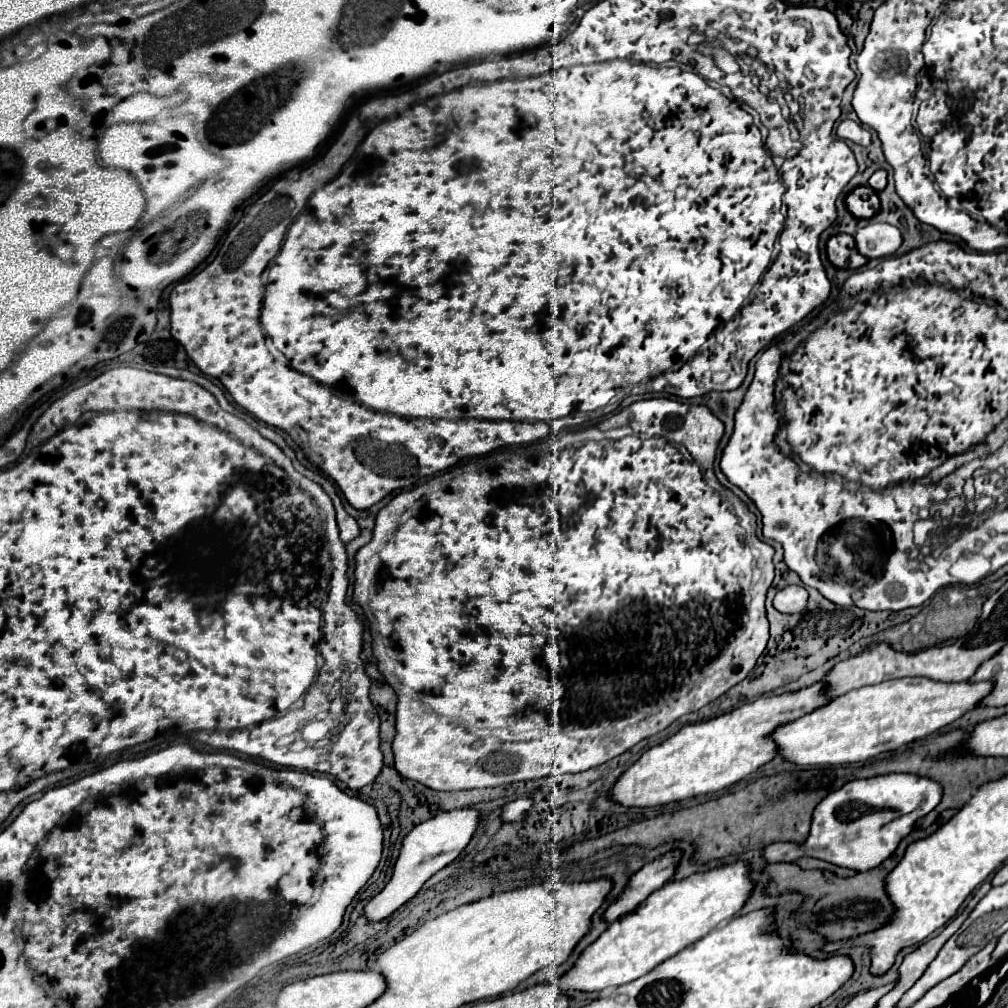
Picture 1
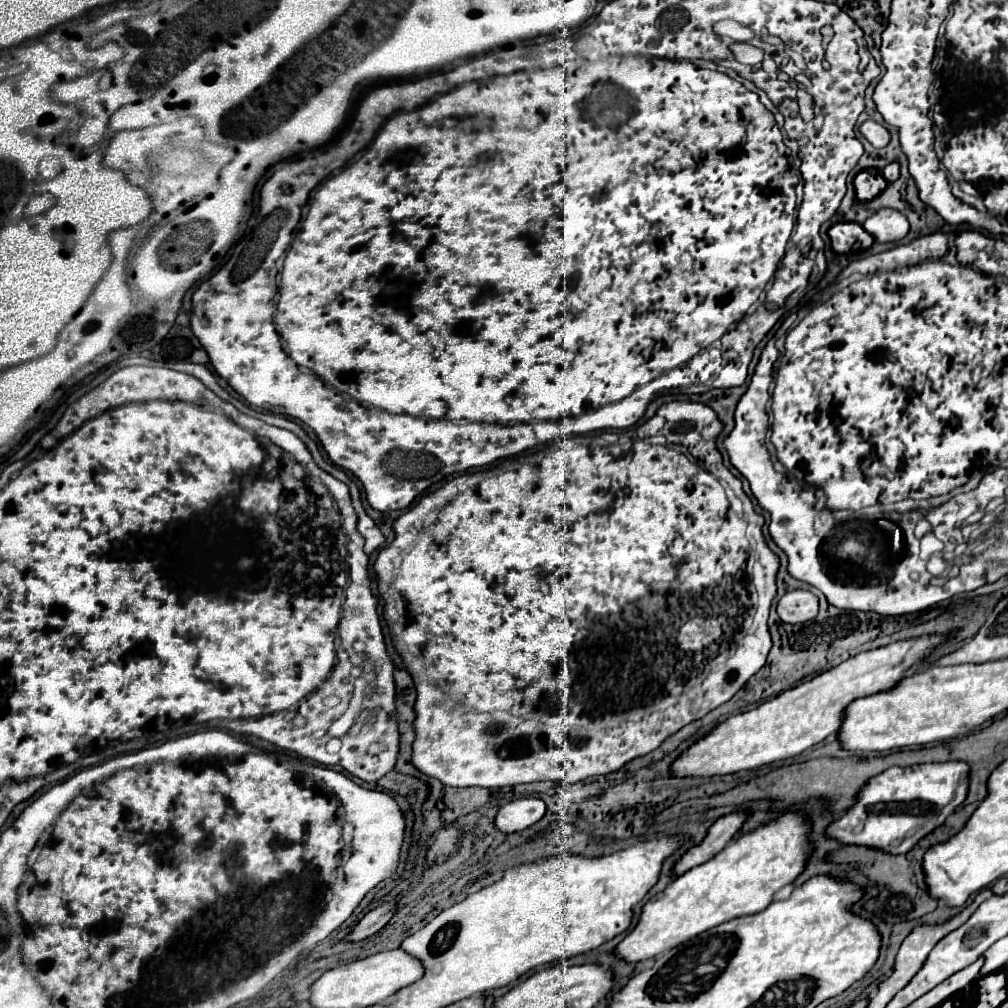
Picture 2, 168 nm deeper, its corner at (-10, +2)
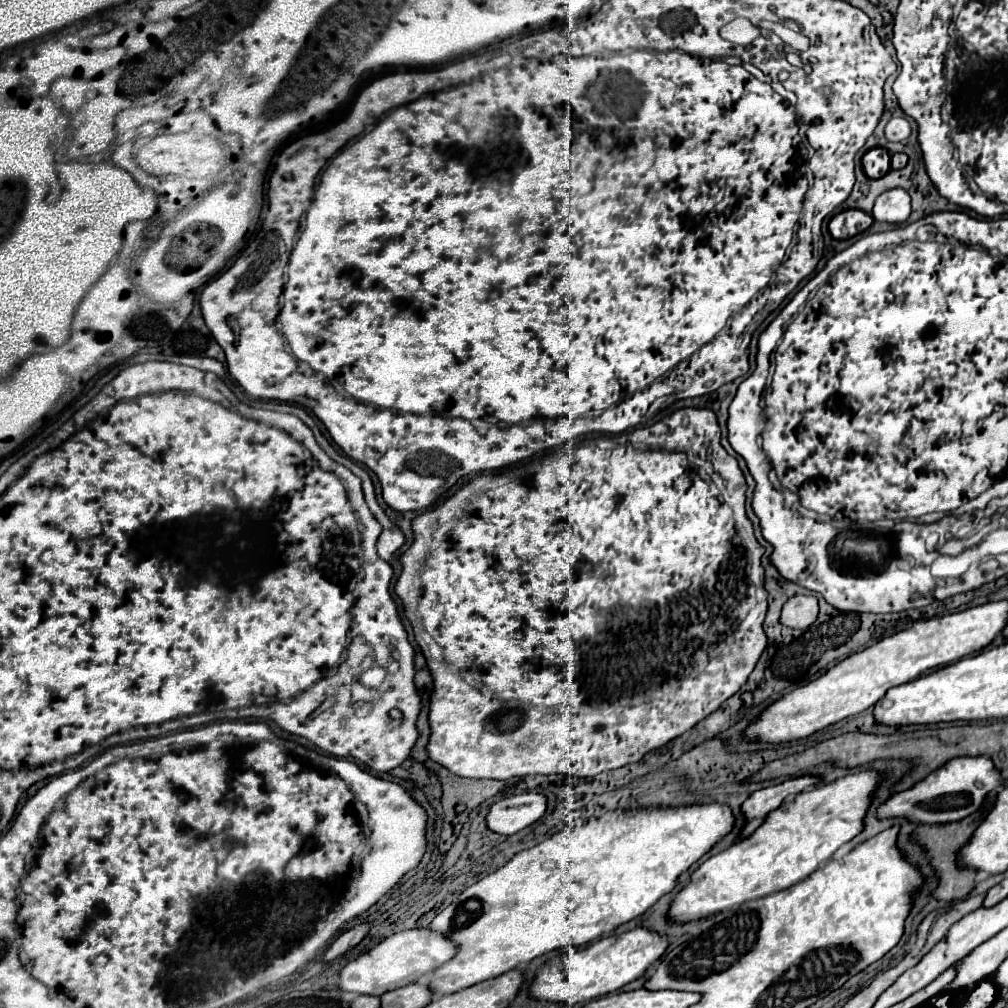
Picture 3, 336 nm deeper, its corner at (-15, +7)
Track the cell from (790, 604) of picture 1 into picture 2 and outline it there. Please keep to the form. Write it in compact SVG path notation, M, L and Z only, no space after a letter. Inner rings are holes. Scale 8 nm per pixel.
M790 591L786 593L776 607L776 613L782 623L806 623L818 615L818 597L810 591Z

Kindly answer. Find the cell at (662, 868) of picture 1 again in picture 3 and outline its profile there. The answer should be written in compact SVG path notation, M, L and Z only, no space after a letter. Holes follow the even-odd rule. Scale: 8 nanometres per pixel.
M803 776L803 778L791 778L791 780L785 780L781 784L775 784L775 786L769 786L769 788L763 788L763 790L753 792L743 802L743 806L741 806L741 812L745 816L745 826L741 828L739 838L749 836L765 820L765 816L771 810L779 808L779 804L783 802L785 796L799 794L799 792L803 792L809 786L815 786L815 784L817 784L817 778Z

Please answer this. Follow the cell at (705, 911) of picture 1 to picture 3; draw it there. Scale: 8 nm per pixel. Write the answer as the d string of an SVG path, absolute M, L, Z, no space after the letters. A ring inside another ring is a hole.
M859 772L859 774L839 778L831 784L799 792L793 798L785 800L777 810L767 814L765 822L751 836L747 836L745 840L739 840L737 844L729 846L727 850L723 850L715 856L711 856L689 876L689 882L673 898L673 902L667 910L667 920L671 924L687 924L687 922L703 920L717 912L733 908L737 904L787 890L793 884L797 884L799 880L807 878L811 872L817 870L817 866L821 862L827 862L829 856L837 848L841 848L845 842L849 842L863 830L863 816L871 802L871 792L875 790L877 780L879 778L875 772Z

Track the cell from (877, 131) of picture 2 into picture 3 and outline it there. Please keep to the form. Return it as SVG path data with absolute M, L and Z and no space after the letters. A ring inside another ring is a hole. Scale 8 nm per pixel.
M891 118L885 126L885 138L889 142L899 142L899 140L905 140L909 136L911 128L909 128L909 122L905 118Z

